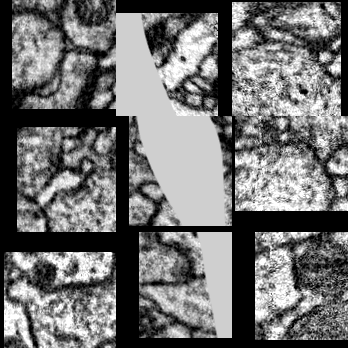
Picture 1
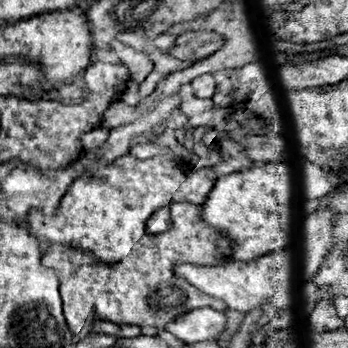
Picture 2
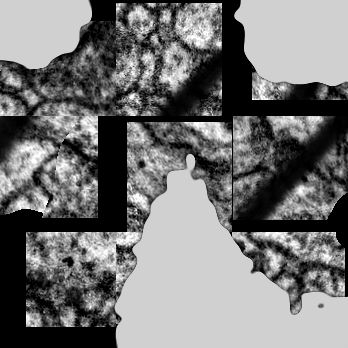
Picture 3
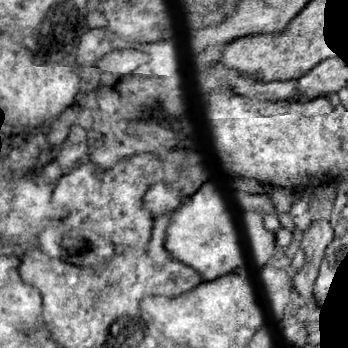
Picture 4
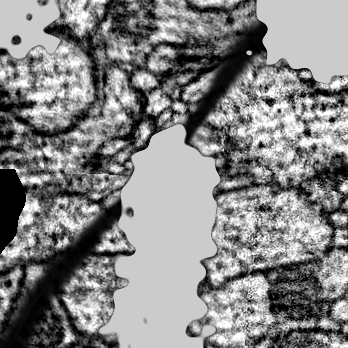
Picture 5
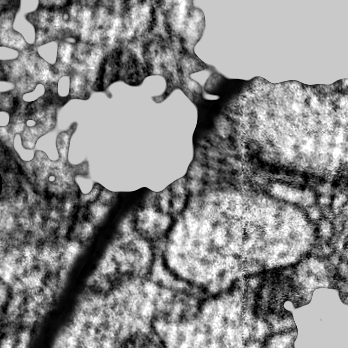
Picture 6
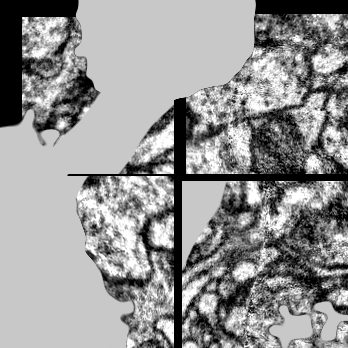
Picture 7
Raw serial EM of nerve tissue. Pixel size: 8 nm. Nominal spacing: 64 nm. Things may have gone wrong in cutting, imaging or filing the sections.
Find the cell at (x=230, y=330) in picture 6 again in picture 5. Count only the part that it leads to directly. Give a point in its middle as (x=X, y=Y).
(x=237, y=315)

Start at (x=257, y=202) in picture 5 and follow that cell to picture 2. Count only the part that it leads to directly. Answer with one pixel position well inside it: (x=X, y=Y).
(x=280, y=205)

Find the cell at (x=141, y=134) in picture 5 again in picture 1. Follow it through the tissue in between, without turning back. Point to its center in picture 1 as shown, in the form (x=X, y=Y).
(x=99, y=100)

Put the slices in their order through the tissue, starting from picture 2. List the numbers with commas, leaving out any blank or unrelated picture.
2, 7, 1, 5, 3, 4, 6

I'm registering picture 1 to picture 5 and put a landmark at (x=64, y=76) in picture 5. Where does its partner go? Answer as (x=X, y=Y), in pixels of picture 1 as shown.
(x=28, y=66)

